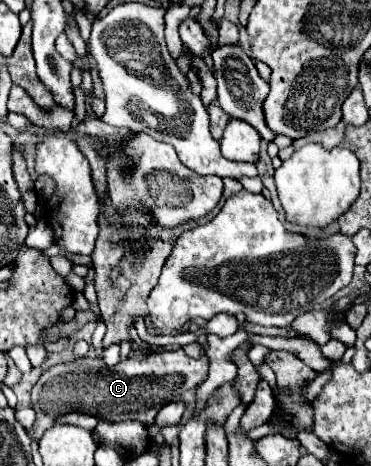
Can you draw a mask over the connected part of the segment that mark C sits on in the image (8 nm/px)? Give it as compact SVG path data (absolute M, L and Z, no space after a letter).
M182 349L168 353L152 353L140 359L120 361L116 367L108 367L102 359L74 359L72 363L54 365L42 373L32 389L32 409L36 411L36 423L28 433L36 439L54 425L56 417L68 411L90 413L96 419L108 421L140 421L152 425L156 413L172 401L176 395L196 389L208 377L206 355L192 359Z

